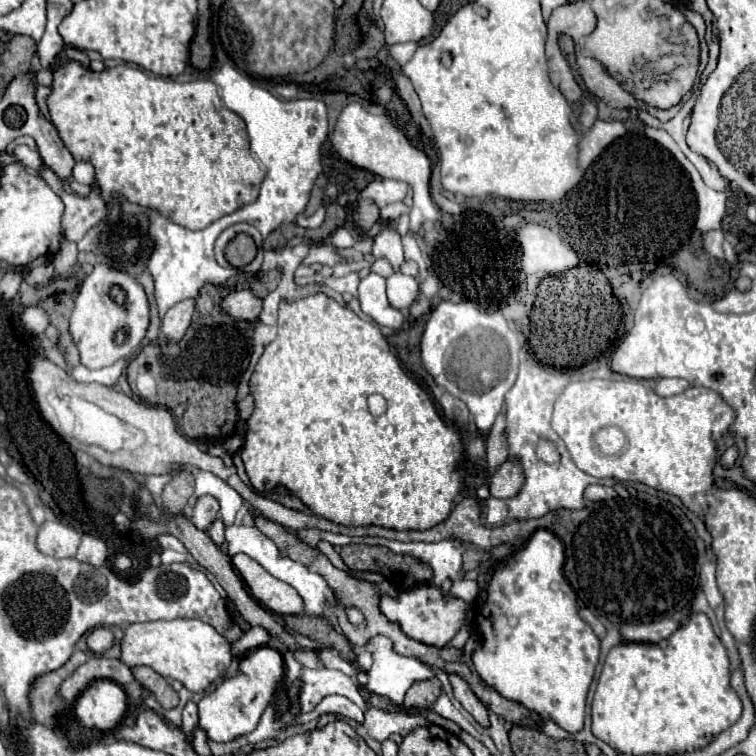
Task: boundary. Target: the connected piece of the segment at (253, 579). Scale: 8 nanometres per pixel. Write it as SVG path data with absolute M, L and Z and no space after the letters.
M235 554L231 564L245 580L249 592L255 600L259 600L267 610L275 614L303 614L303 600L295 596L295 588L273 578L267 570L263 570L255 560L247 554Z

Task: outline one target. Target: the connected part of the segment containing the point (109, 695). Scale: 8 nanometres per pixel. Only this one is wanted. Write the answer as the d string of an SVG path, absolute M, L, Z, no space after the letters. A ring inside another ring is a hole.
M95 680L77 698L69 718L97 732L113 730L127 710L127 694L113 680Z

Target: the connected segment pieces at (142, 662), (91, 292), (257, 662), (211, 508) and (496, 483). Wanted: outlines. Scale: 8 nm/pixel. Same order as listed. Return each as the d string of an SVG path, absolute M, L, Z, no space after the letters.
M193 618L131 624L125 628L121 652L121 660L127 666L149 666L165 678L183 682L183 686L191 692L203 692L215 680L223 678L223 666L229 666L233 660L231 642L223 638L213 626Z
M97 264L81 282L69 326L69 334L81 354L81 364L97 370L125 356L133 356L145 338L147 326L149 304L143 288L129 274L111 270L107 264Z
M263 646L263 648L253 650L239 664L237 676L223 680L223 684L219 684L213 694L201 698L201 702L197 704L199 728L207 734L207 738L211 742L231 742L239 736L253 732L281 680L283 680L283 658L281 658L281 654L271 646Z
M201 496L195 506L193 506L193 516L191 522L199 528L199 530L209 530L209 526L213 524L213 520L219 514L219 502L213 496Z
M509 460L491 476L491 482L489 482L491 496L495 498L515 496L515 492L519 492L521 486L523 486L523 472L515 462L509 462Z

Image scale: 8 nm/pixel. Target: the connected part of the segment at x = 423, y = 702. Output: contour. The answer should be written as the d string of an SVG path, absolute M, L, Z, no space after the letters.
M425 680L425 682L419 682L419 684L413 684L409 690L407 690L407 694L405 694L405 702L403 702L403 708L405 710L419 710L419 708L423 708L423 710L429 710L433 704L435 704L435 700L439 698L439 680Z

